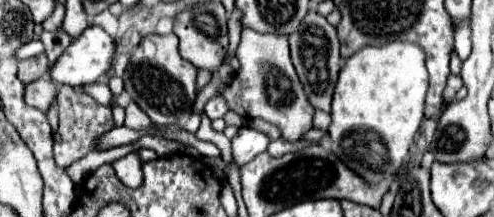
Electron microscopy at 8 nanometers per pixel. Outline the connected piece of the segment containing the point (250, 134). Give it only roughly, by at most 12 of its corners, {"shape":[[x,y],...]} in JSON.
{"shape":[[241,127],[233,161],[245,165],[267,149],[267,135]]}

